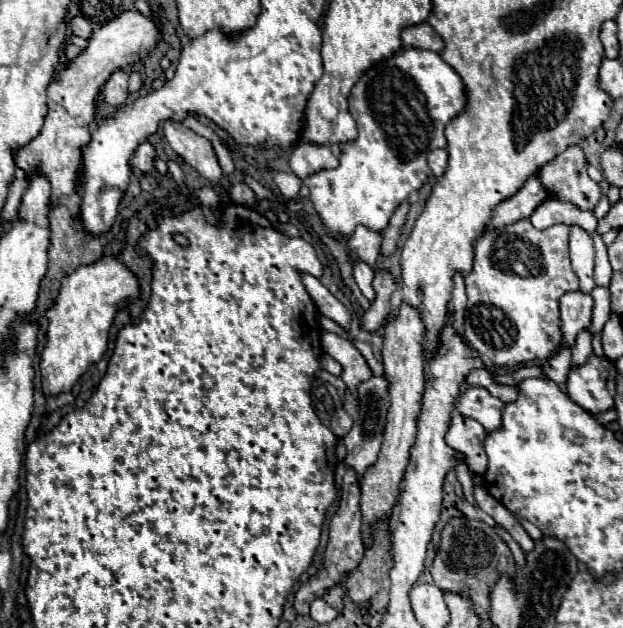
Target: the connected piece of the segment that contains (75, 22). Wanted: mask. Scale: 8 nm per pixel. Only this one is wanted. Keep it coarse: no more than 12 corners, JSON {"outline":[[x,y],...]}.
{"outline":[[68,17],[74,35],[88,39],[90,23],[84,17]]}

